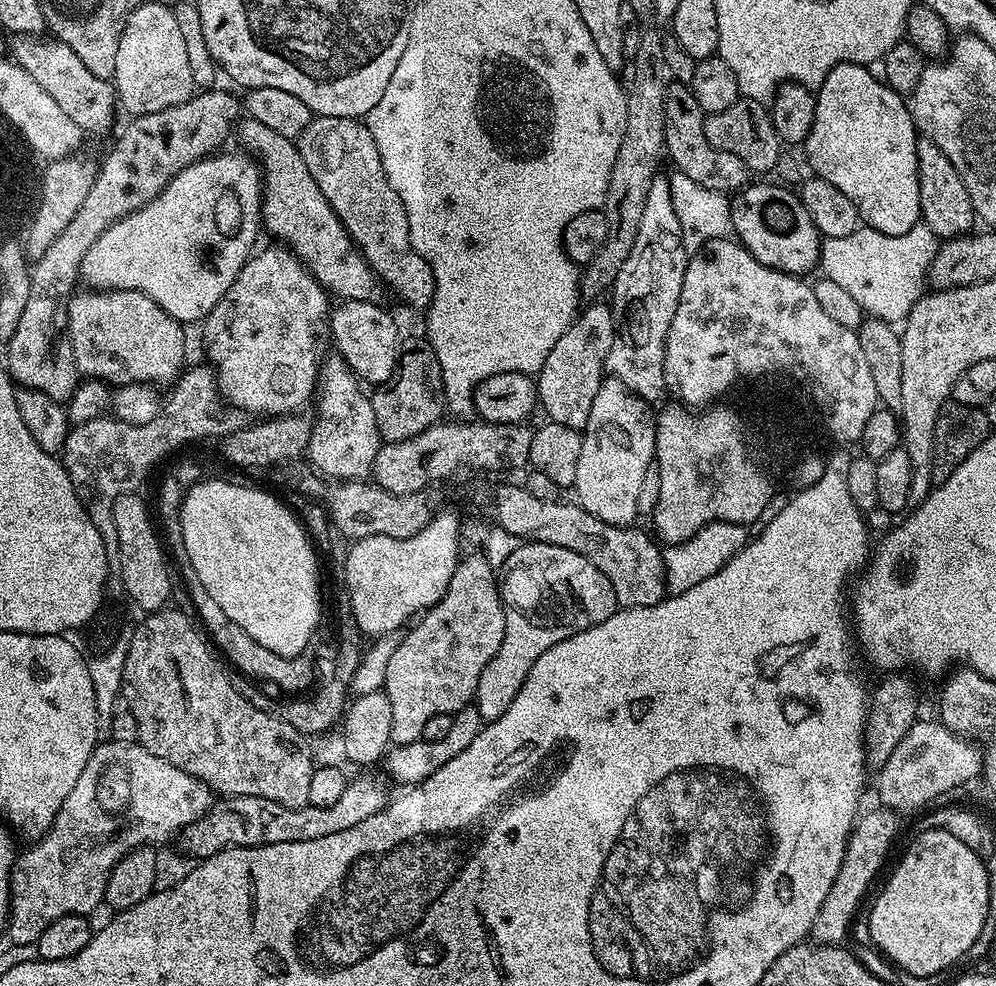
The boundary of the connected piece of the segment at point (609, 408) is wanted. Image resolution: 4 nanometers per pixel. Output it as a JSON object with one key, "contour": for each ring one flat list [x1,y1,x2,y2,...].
{"contour":[[605,378,600,382,600,389,598,394,594,394,594,406,590,406,590,418,586,422,586,426,582,429,584,441,582,442,582,458,578,462,578,478,574,485,574,492,577,492,578,503,581,508,586,509,592,516,596,516,599,520,606,524,619,524,621,526,628,526,633,523,632,519,637,519,638,513,636,507,638,506,638,490,642,490,642,478,646,478,646,470,653,467,654,457,656,454,656,425,653,417,648,417,649,405,641,400,635,392,632,392,621,380,614,380]]}

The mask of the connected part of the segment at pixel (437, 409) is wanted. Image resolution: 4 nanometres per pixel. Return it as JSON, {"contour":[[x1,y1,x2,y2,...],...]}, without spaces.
{"contour":[[405,339,401,343,394,374,390,374,390,378,386,378,384,384,375,385,370,399,381,441,390,444,413,440,415,436,445,419,446,401,442,370,427,339]]}

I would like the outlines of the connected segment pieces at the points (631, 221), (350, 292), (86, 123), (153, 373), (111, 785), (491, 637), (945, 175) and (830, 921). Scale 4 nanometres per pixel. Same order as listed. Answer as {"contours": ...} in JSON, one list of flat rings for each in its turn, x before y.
{"contours":[[[644,26,640,29,640,41,638,42,638,54,634,57,631,57,630,64,632,68,632,85,627,85,626,88,626,95,628,97,628,105,626,106,626,126,624,127,624,133,622,134,622,142,618,146,618,154,614,158,614,166,612,167,612,170,610,172,610,178,608,179,608,189,606,190,606,194,604,195,604,202,602,205,602,210,606,214,606,222,608,225,606,226,606,242,602,242,602,250,598,250,598,254,596,255,593,260,586,265,586,267,583,269,584,277,580,280,580,288,579,291,583,293,585,297,588,298,600,298,603,296,600,296,609,291,611,289,612,284,615,282,615,280,618,278,618,270,622,270,622,265,625,264,626,258,628,255,630,255,630,250,634,246,634,238,638,238,638,222,642,222,642,209,646,207,646,194,650,190,650,182,653,180,654,177,658,175,658,169,656,168,660,164,660,156,662,160,662,153,665,151,664,146,664,93,666,91,666,83,664,84,664,76,662,73,659,72,656,67,659,66,660,63,662,63,664,60,664,44,662,41,660,41,660,32,658,29,656,29,656,26]],[[244,118,239,121,238,132,239,128,240,144,245,148,241,149,255,157,262,169,260,219,263,231,265,233,268,231,276,239,273,241,279,242,289,252,293,252,303,264,304,269,321,284,325,292,333,297,340,300,379,301,381,299,379,297,380,288,382,292,381,281,376,273,369,268,368,263,364,261,363,254,350,238,350,234,345,230,344,224,338,218,338,214,334,214,330,202,326,202,326,194,322,194,322,190,318,190,318,182,314,182,299,147,293,141,282,138,282,134,277,134,274,130,262,126,262,122,254,122]],[[16,36,13,39,11,59,22,66,22,70,26,70,26,74,30,74,30,78,34,78,34,82,38,82,38,86,42,86,42,90,46,90,46,94,50,94,50,98,54,98,54,102,58,102,58,107,71,118,72,121,78,122,78,126,85,133,88,132,104,132,112,124,112,115,118,112,118,101,116,98,116,89,107,79,96,77,83,65,78,58,78,54,66,45,59,38,53,40,44,40,45,38,29,38,26,36]],[[84,290,68,304,68,334,79,375,109,386,121,384,171,385,184,364,181,321,166,314,146,294,134,290]],[[109,739,108,744,97,743,95,750,86,762,86,770,78,778,74,790,62,802,62,810,54,818,52,828,35,845,33,852,19,857,18,867,10,880,10,899,8,901,9,945,35,944,39,936,52,922,63,915,82,915,87,917,104,900,107,880,111,877,116,863,144,845,159,846,168,839,179,837,187,824,194,823,199,816,205,816,213,807,214,793,208,785,198,778,154,758,139,743,123,744]],[[465,555,450,578,450,586,446,586,444,597,403,633,401,644,390,657,382,690,390,698,392,744,412,744,423,737,424,727,430,718,438,714,452,716,469,707,476,699,482,672,496,657,503,641,504,603,500,600,497,573,483,555]],[[921,135,916,141,916,173,920,187,922,223,941,241,969,235,977,227,975,224,978,224,976,207,972,205,972,199,958,170,954,170,954,162,942,154,942,150,929,136]],[[879,810,880,812,868,812,857,819,852,835,848,840,848,849,844,851,844,861,826,894,826,902,816,915,816,921,812,924,811,939,818,944,845,943,848,931,852,928,852,919,872,884,872,879,880,872,888,851,892,848,892,839,896,836,897,813,891,810]]]}

